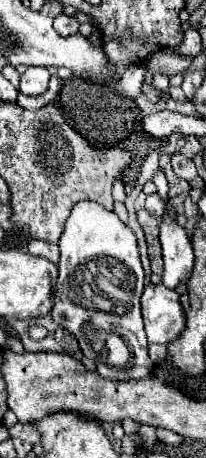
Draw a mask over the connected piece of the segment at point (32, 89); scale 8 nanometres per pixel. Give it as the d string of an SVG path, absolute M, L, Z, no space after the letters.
M30 66L20 78L20 92L26 96L40 96L48 90L50 72L42 66Z

